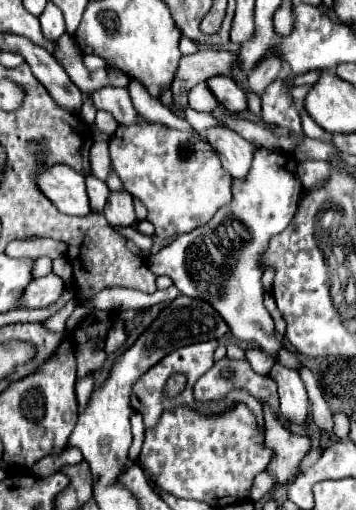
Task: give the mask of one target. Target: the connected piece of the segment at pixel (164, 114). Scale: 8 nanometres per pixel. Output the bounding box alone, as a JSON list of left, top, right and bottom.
[129,79,191,129]

